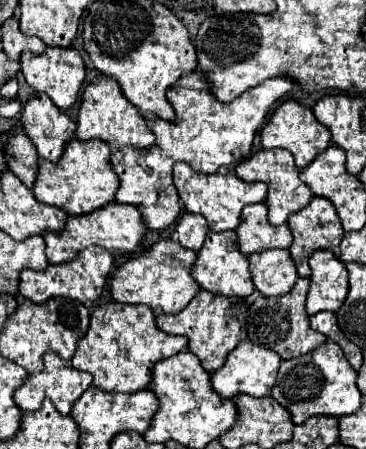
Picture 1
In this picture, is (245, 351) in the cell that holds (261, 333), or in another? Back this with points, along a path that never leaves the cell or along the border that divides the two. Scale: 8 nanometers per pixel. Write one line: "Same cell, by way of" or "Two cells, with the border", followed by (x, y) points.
Two cells, with the border (247, 338), (251, 343), (255, 343), (259, 347), (275, 351), (275, 354), (279, 355), (282, 360)

